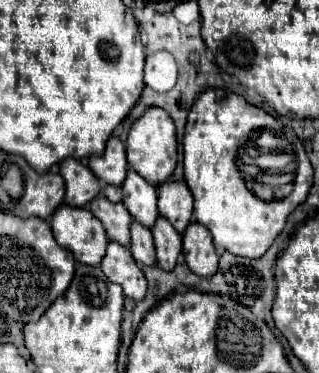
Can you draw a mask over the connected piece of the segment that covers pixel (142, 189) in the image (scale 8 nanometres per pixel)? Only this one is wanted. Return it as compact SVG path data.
M130 168L126 174L126 180L122 184L122 192L124 192L122 202L128 208L128 212L132 214L132 218L136 218L142 226L152 228L154 220L158 218L156 186L142 180L142 176L138 176L138 172L134 172Z

